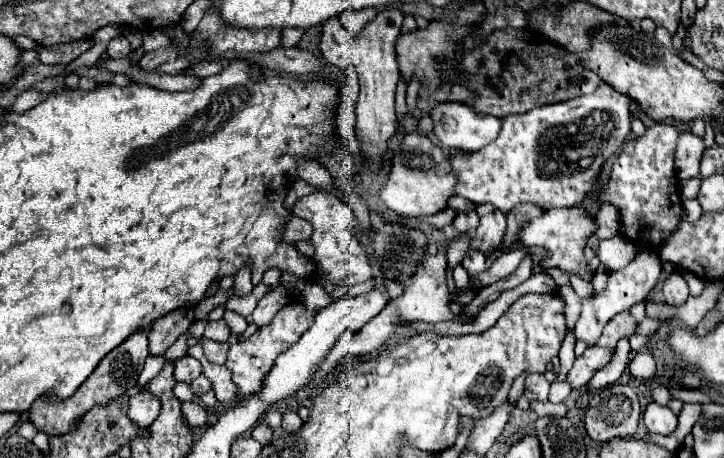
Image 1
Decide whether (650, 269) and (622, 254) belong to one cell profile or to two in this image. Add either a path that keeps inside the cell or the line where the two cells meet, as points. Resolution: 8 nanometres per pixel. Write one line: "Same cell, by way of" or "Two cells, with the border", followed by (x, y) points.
Two cells, with the border (609, 271), (621, 270), (622, 268), (624, 268), (625, 265), (628, 265), (642, 250)

